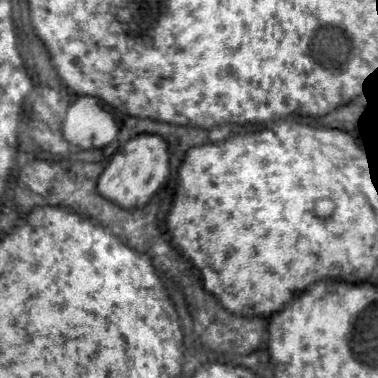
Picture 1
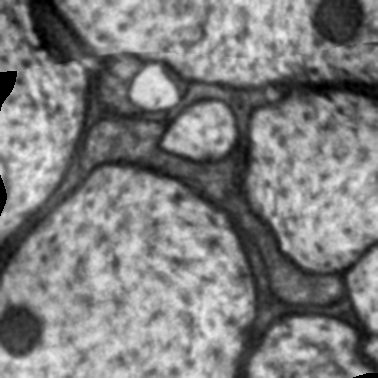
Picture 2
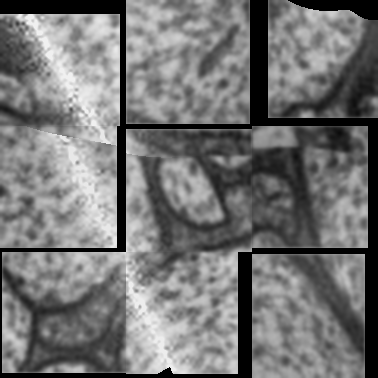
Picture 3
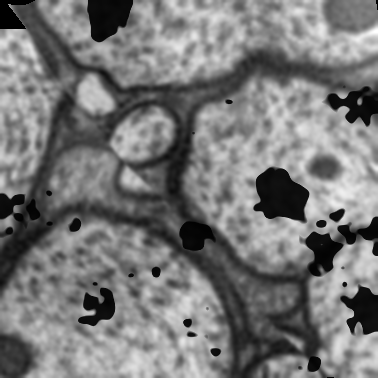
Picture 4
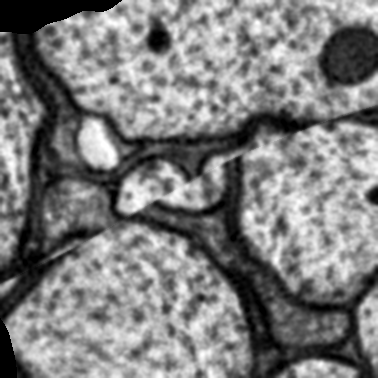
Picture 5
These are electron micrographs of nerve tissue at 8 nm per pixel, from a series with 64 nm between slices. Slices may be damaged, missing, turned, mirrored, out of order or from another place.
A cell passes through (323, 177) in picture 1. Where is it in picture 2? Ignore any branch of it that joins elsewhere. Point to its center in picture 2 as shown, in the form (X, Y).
(315, 165)

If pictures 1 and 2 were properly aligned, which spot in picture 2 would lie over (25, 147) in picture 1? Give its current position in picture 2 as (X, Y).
(93, 111)

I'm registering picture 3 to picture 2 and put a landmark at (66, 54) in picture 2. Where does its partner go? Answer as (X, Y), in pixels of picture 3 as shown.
(355, 101)

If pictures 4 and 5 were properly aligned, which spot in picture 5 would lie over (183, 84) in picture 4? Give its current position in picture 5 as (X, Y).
(189, 138)

